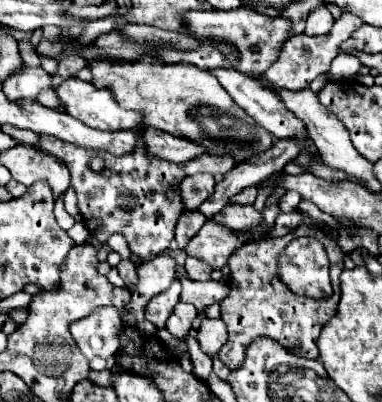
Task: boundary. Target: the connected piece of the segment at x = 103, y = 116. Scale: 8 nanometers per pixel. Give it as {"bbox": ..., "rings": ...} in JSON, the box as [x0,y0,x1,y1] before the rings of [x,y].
{"bbox":[55,78,143,131],"rings":[[[67,78],[61,86],[55,88],[55,92],[57,92],[59,100],[65,104],[67,114],[71,114],[73,118],[85,122],[91,128],[102,131],[117,131],[137,128],[139,124],[143,124],[143,112],[121,108],[109,88],[97,88],[91,82],[85,82],[85,80],[79,80],[79,78]]]}

